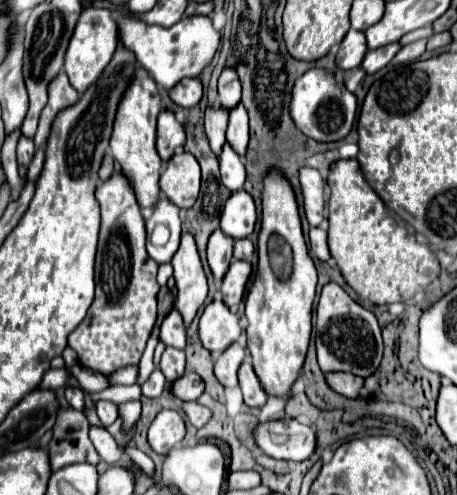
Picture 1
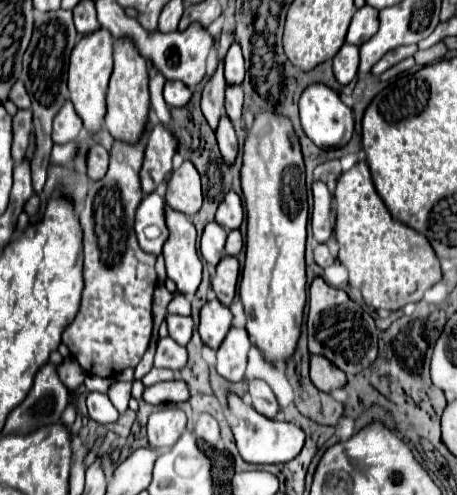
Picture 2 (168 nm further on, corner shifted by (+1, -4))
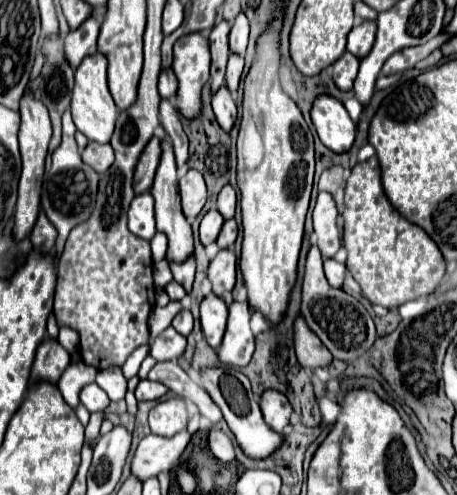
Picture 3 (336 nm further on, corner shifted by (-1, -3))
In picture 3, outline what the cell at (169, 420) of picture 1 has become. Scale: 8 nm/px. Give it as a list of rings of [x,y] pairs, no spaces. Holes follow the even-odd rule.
[[[169,397],[165,401],[159,401],[149,411],[149,427],[155,435],[175,435],[187,427],[189,413],[187,405],[179,397]]]

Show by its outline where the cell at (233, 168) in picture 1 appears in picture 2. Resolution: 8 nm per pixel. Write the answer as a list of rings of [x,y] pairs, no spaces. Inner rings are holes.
[[[227,116],[221,118],[221,124],[219,124],[215,136],[217,136],[217,142],[219,142],[223,162],[231,168],[235,164],[235,158],[237,158],[237,138],[235,138],[233,124],[229,124]]]

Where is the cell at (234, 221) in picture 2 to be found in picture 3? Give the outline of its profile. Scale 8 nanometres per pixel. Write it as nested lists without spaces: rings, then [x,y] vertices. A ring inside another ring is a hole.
[[[225,185],[219,191],[219,199],[217,199],[217,209],[225,219],[231,219],[235,215],[235,207],[237,207],[237,193],[231,185]]]

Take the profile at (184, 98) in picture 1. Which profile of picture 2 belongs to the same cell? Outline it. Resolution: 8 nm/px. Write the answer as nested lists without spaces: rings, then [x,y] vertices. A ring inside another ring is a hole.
[[[167,82],[165,90],[163,90],[163,96],[165,96],[165,102],[169,106],[183,108],[191,100],[193,92],[185,84],[181,84],[181,82]]]

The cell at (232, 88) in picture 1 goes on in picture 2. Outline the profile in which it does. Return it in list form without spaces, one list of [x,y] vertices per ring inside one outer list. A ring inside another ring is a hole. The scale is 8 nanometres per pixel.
[[[231,44],[227,58],[225,58],[225,80],[227,86],[239,86],[245,78],[245,64],[239,44]]]

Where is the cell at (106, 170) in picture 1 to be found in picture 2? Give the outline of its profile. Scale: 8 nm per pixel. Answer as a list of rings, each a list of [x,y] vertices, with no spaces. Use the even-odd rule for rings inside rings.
[[[95,144],[89,148],[89,156],[87,156],[87,174],[91,180],[101,180],[107,172],[109,166],[109,154],[103,146]]]

